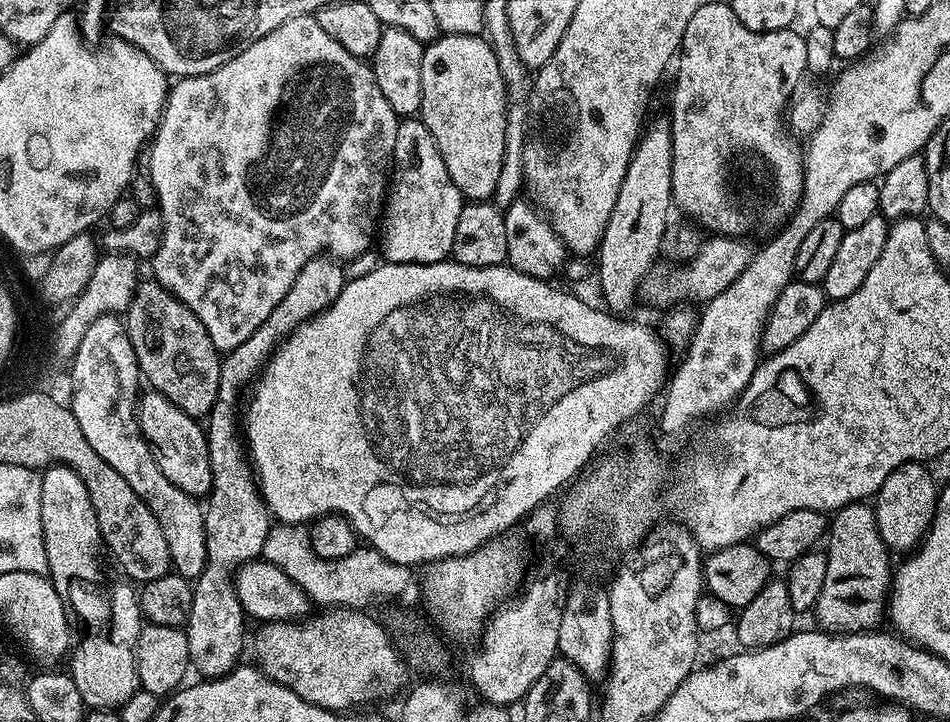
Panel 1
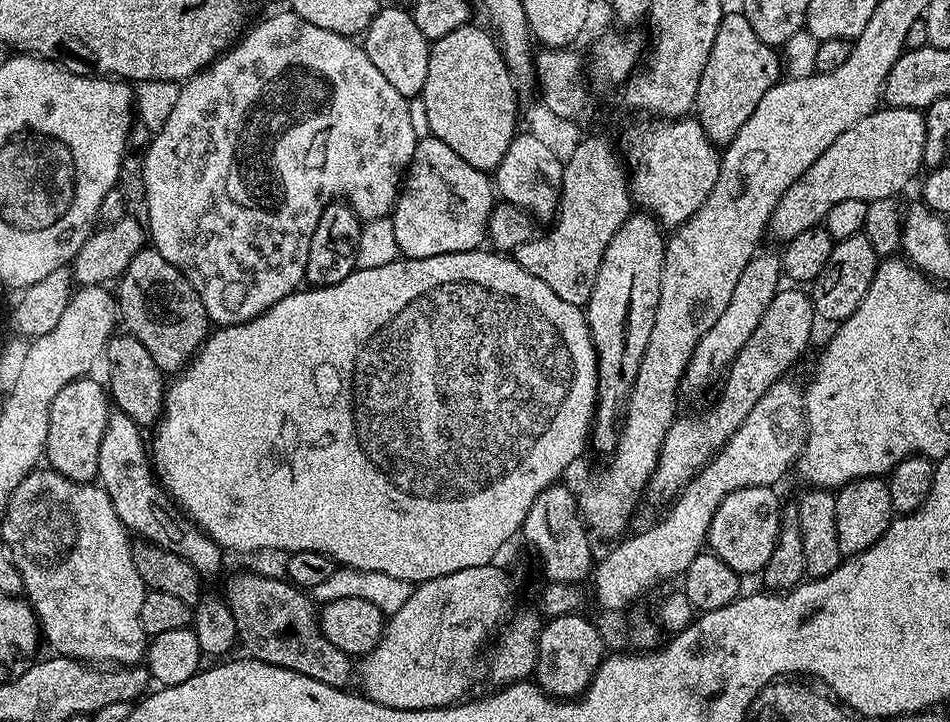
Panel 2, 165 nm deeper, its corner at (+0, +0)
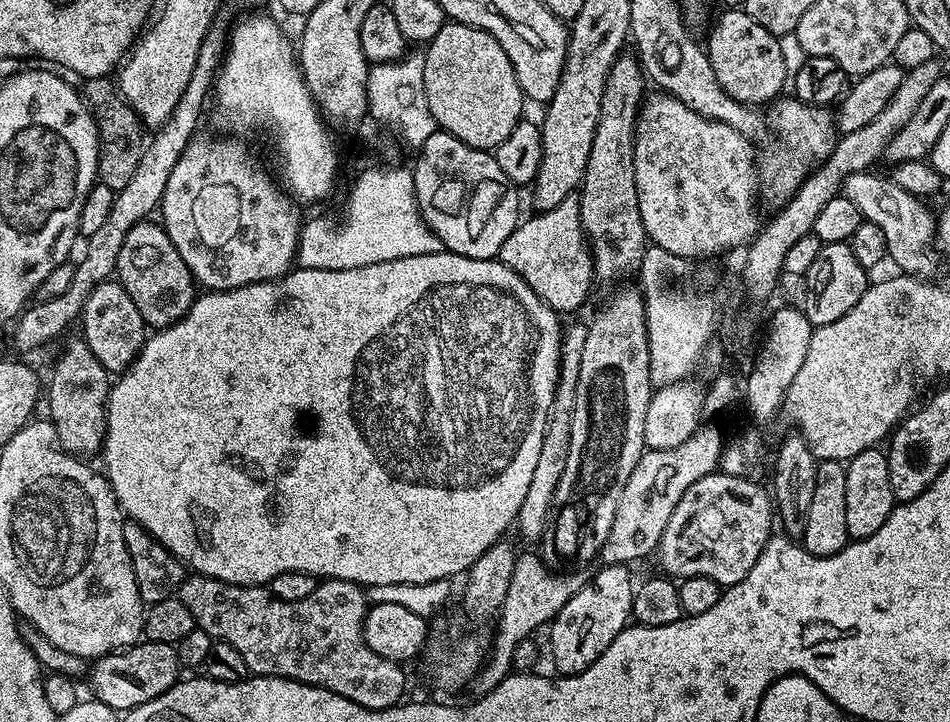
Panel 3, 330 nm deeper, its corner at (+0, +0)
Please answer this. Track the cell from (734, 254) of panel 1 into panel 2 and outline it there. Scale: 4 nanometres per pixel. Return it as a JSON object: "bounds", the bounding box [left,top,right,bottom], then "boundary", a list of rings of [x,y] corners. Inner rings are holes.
{"bounds":[767,106,926,242],"boundary":[[[881,106],[866,118],[854,122],[846,134],[838,134],[834,138],[834,146],[826,149],[826,154],[806,170],[802,178],[782,194],[778,206],[774,206],[774,214],[768,220],[767,231],[779,242],[787,242],[794,238],[794,234],[802,234],[802,230],[817,227],[823,221],[825,214],[837,202],[846,202],[846,198],[859,200],[877,200],[878,198],[896,198],[900,191],[916,176],[916,171],[921,171],[924,163],[924,147],[926,146],[926,122],[923,111],[919,108],[889,108]]]}

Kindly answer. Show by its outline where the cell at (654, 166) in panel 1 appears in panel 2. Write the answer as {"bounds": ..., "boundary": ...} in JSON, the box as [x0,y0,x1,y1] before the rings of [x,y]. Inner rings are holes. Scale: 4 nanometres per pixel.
{"bounds":[586,216,665,454],"boundary":[[[629,216],[614,238],[610,238],[610,246],[606,246],[606,254],[602,254],[602,266],[594,290],[588,295],[586,315],[598,370],[596,415],[592,417],[590,444],[603,454],[611,454],[616,448],[628,395],[634,386],[634,378],[638,378],[638,366],[642,366],[642,354],[646,354],[646,342],[650,342],[650,330],[654,330],[665,243],[665,233],[656,223],[655,216]]]}

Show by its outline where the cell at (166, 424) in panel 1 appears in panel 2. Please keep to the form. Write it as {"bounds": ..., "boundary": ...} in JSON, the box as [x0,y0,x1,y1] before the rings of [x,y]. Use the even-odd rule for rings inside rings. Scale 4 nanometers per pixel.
{"bounds":[103,334,166,426],"boundary":[[[127,334],[113,335],[104,350],[103,359],[108,360],[108,380],[106,388],[110,400],[119,411],[128,416],[135,424],[141,426],[155,425],[164,413],[164,393],[166,391],[166,376],[150,358],[146,346],[138,342],[138,338]]]}

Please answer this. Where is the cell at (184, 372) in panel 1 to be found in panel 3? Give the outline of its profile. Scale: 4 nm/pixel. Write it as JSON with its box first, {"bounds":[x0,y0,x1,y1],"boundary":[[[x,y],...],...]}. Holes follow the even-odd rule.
{"bounds":[115,219,198,330],"boundary":[[[151,219],[143,220],[126,234],[126,242],[122,242],[122,251],[118,253],[115,275],[126,294],[134,298],[134,306],[138,306],[145,325],[159,330],[178,323],[187,314],[198,295],[198,285],[186,262],[182,262],[182,254],[178,254],[174,242],[170,242],[163,223],[152,223]]]}

